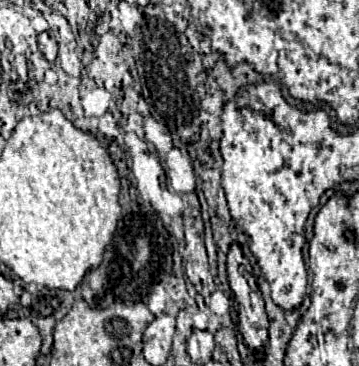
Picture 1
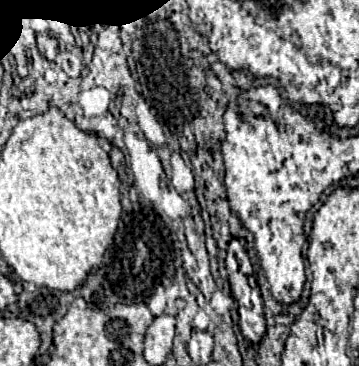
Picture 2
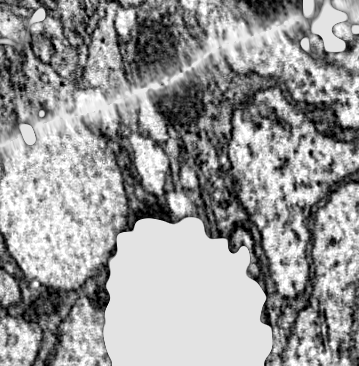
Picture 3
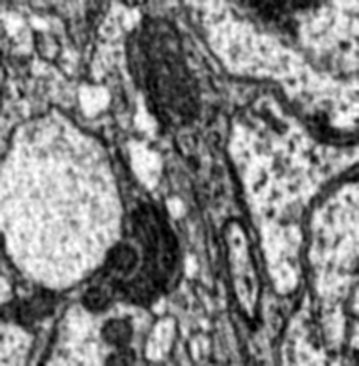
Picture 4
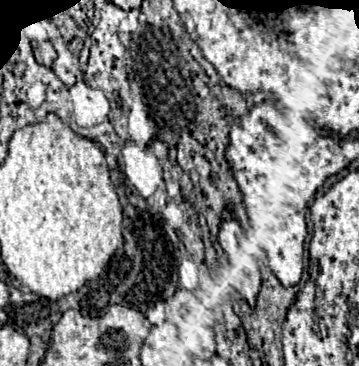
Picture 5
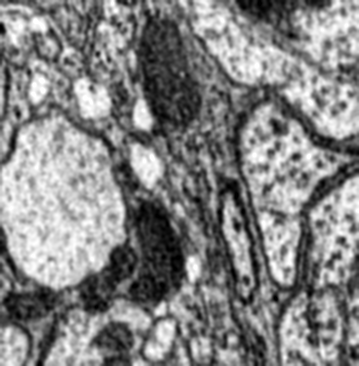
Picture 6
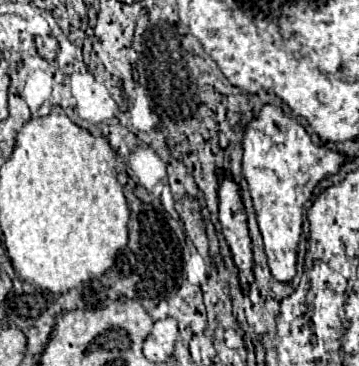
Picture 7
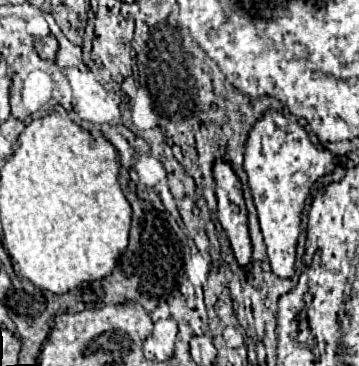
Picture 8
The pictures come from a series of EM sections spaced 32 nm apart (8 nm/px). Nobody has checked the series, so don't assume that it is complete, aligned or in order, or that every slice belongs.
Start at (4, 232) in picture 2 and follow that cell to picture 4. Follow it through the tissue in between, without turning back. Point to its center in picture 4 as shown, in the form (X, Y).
(60, 211)

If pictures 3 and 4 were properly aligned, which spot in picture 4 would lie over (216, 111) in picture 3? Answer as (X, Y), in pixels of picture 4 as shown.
(211, 113)

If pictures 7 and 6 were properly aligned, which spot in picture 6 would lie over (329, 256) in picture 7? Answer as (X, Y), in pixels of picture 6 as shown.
(329, 256)

